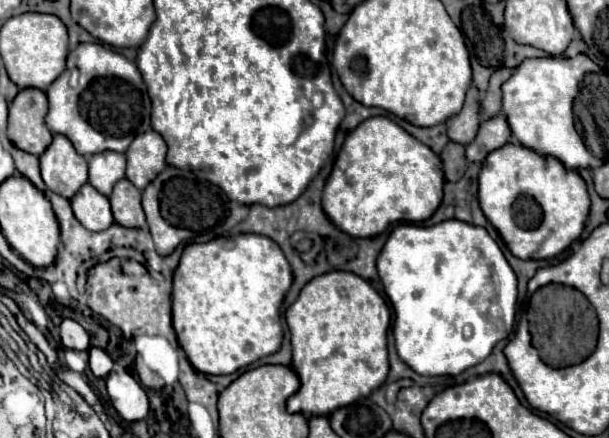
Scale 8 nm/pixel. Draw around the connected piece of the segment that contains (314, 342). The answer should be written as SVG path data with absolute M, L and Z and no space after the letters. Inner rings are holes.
M343 270L315 276L287 308L285 320L291 332L293 370L301 380L299 390L287 400L289 412L331 414L339 406L369 396L385 382L391 312L377 290L361 276Z

